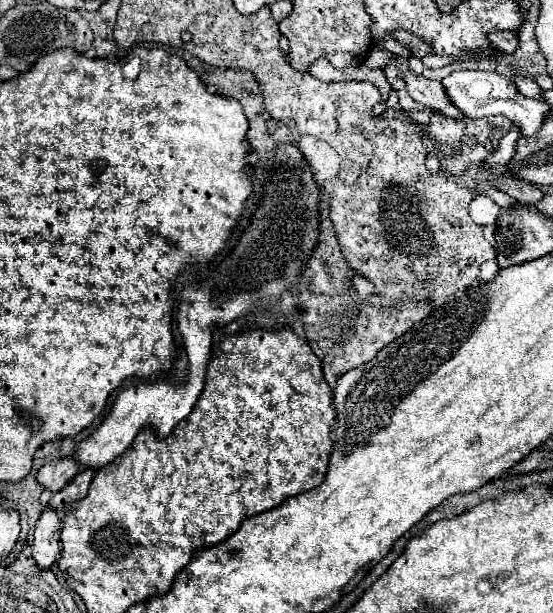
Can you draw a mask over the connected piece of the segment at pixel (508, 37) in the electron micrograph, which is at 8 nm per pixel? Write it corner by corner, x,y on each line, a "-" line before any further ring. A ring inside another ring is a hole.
493,33
493,37
489,37
495,47
499,51
505,51
505,53
513,53
517,49
517,37
513,33

